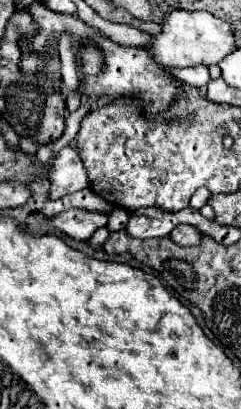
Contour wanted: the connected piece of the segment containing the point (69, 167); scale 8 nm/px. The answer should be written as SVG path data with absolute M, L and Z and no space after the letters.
M62 148L52 162L54 170L48 174L50 178L50 198L58 200L66 194L88 188L88 172L76 148Z

